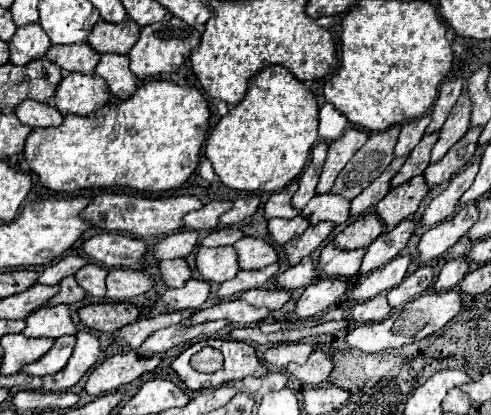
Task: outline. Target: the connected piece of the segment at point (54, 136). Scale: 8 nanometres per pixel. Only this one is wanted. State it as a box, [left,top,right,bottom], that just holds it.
[25,81,211,193]

